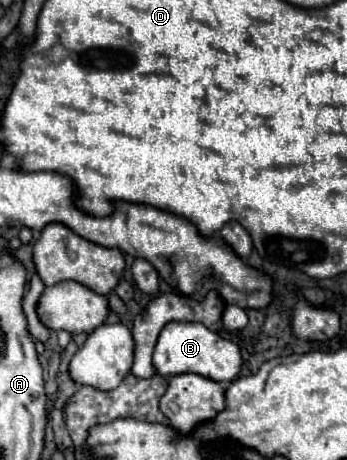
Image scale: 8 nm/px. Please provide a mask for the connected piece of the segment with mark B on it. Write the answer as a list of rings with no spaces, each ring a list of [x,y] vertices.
[[[168,323],[154,349],[154,367],[164,377],[198,373],[212,381],[234,381],[242,367],[242,355],[234,341],[222,339],[216,331],[210,331],[202,323]]]

